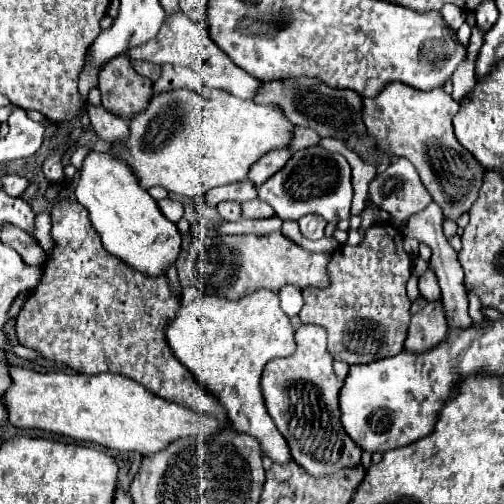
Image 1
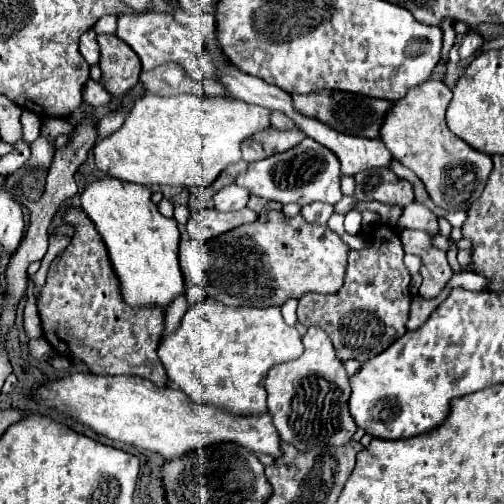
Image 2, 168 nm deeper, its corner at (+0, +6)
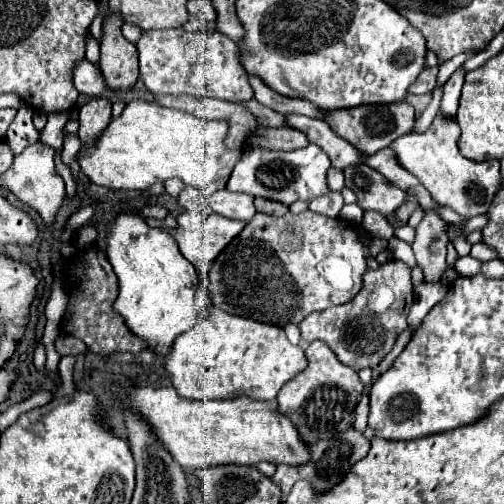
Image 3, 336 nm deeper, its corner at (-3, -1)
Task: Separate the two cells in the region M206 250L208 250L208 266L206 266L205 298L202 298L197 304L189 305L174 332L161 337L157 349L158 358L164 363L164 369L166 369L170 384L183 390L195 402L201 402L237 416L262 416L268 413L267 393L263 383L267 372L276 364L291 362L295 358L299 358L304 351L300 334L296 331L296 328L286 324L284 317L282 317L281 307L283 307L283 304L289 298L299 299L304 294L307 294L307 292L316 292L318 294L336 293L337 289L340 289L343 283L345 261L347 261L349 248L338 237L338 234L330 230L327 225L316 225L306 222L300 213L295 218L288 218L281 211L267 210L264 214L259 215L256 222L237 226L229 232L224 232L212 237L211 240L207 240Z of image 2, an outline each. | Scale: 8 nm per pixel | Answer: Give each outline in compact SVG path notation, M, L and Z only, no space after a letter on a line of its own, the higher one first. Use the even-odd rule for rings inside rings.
M267 210L264 214L259 215L258 220L252 224L237 226L229 232L224 232L218 236L212 237L211 240L206 241L206 250L208 250L208 266L206 266L206 290L205 296L218 300L226 306L252 306L255 308L267 308L270 306L281 306L289 298L299 299L307 292L316 292L318 294L333 294L340 289L345 276L345 261L349 248L345 242L338 237L336 232L330 230L327 225L316 225L304 220L300 213L295 218L288 218L284 213L276 210Z
M209 296L197 304L189 305L174 332L162 336L157 349L172 386L183 390L195 402L225 410L237 416L262 416L268 413L267 393L263 381L272 366L291 362L304 351L297 329L288 326L282 317L281 306L255 308L252 306L226 306Z

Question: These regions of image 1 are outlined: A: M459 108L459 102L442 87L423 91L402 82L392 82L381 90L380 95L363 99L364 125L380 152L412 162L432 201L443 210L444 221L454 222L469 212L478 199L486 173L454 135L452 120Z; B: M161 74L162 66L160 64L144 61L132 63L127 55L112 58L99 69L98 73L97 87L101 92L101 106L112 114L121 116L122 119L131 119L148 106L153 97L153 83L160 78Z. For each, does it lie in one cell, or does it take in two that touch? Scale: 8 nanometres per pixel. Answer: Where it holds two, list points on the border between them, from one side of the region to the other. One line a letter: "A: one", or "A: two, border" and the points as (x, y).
A: one
B: two, border (133, 63), (133, 69), (137, 73), (153, 82)

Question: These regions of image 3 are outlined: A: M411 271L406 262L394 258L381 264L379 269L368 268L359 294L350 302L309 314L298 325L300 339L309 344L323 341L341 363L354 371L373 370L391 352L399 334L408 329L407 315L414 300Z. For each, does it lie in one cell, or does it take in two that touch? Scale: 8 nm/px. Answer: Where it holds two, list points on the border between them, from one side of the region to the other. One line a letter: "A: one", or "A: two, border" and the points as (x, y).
A: one

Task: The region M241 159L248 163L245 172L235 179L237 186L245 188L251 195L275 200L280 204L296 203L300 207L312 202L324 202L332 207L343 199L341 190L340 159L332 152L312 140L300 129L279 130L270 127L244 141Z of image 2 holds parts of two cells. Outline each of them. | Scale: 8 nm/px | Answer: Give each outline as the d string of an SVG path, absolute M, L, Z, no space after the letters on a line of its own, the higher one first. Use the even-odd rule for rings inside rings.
M270 127L244 141L241 147L241 159L246 163L258 163L269 156L274 156L290 150L306 138L306 134L300 129L279 130Z
M306 137L290 150L259 160L258 163L248 163L247 169L237 176L235 183L253 196L266 201L275 200L282 205L296 203L302 207L312 202L324 202L333 207L345 195L341 190L342 176L340 159L336 154Z

